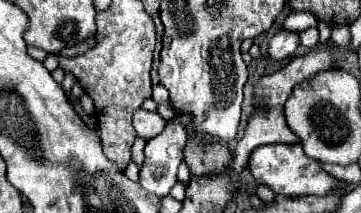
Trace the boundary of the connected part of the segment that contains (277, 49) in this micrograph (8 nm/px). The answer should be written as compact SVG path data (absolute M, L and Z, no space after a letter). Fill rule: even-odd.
M281 30L281 32L277 32L277 34L269 40L267 56L269 56L271 60L277 60L277 62L279 62L279 60L287 60L289 56L295 54L297 46L299 46L299 36L297 36L297 32L285 32L285 30Z

